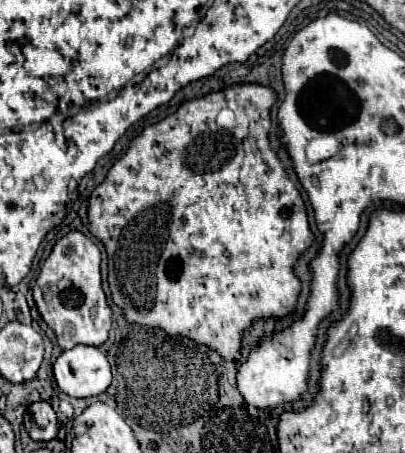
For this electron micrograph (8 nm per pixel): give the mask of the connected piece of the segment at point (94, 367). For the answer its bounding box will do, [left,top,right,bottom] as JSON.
[53,345,111,397]

